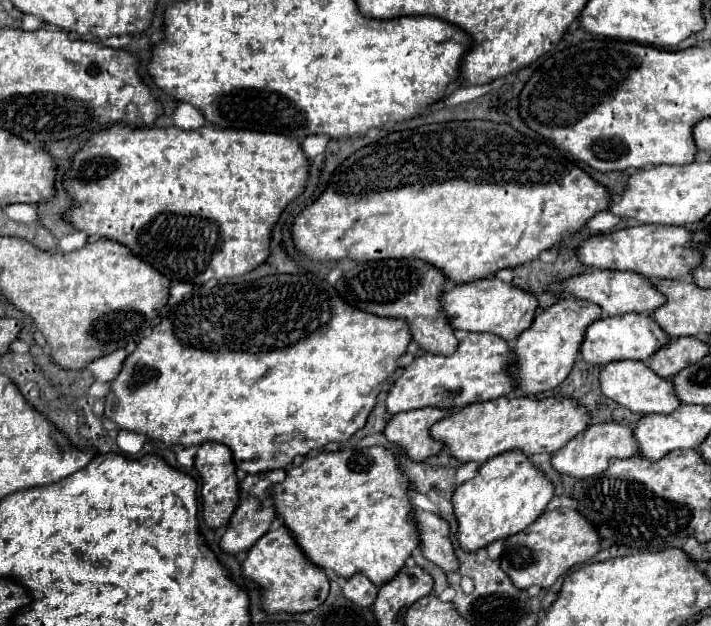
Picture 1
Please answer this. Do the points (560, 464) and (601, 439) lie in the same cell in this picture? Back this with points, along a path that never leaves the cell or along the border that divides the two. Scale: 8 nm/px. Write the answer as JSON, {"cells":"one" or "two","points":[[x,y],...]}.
{"cells":"one","points":[[580,464]]}

